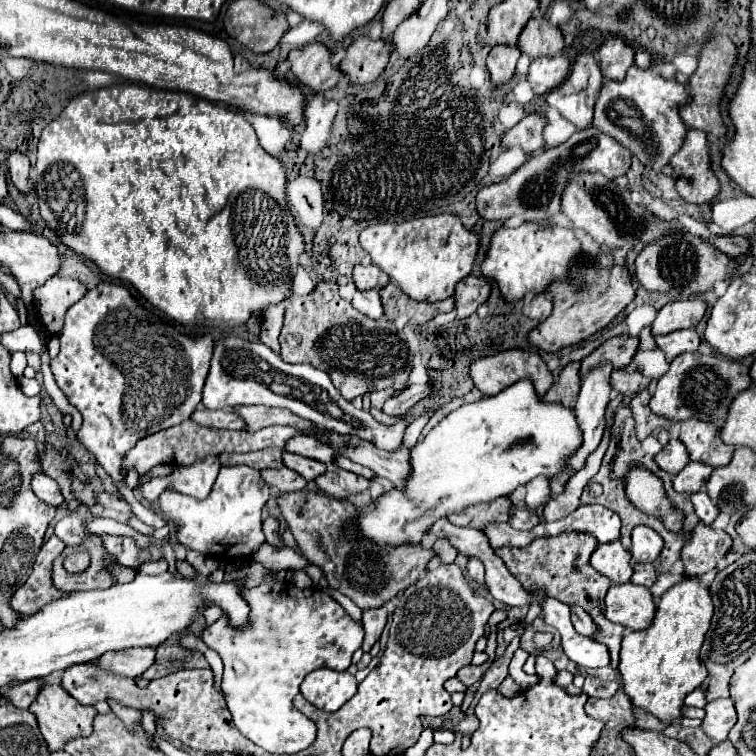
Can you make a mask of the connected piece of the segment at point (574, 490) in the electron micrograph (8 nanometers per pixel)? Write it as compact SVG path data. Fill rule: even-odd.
M610 430L604 433L602 443L598 445L596 453L592 453L592 457L586 459L584 469L580 469L580 473L576 473L576 475L570 479L566 491L564 491L560 497L548 501L548 505L546 505L546 509L544 509L544 519L546 519L546 521L558 521L558 519L570 515L570 513L580 505L582 489L584 489L584 485L598 473L600 463L602 463L602 457L604 457L604 453L606 453L606 449L608 449L608 443L610 443L610 435Z

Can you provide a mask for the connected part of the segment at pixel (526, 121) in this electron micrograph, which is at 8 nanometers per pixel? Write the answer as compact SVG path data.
M536 113L526 115L520 123L516 123L512 129L506 131L504 145L506 147L520 145L524 147L526 153L534 153L544 147L544 137L542 137L544 127L546 127L546 117Z

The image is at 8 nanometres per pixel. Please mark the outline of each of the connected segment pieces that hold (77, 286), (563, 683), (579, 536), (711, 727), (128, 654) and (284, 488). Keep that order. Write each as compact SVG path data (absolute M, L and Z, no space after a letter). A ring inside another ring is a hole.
M52 277L40 289L34 291L34 305L46 327L48 337L56 337L62 331L64 315L70 305L86 295L86 285L78 279Z
M560 671L558 673L558 677L556 677L556 683L564 689L564 691L568 691L570 695L582 695L584 691L582 689L578 689L578 687L574 687L574 683L572 683L572 673L570 671Z
M562 533L556 537L544 537L544 539L536 539L532 541L528 547L500 547L494 549L496 555L506 563L508 571L522 583L522 587L526 591L532 589L540 589L544 587L548 597L556 597L558 601L564 603L576 603L580 607L586 609L586 613L596 621L596 639L600 643L604 643L610 651L612 669L618 669L618 661L620 661L620 641L622 641L622 633L624 627L610 623L604 617L604 597L608 587L612 585L608 577L600 575L592 565L590 565L590 555L592 551L598 547L598 539L594 535L588 533Z
M714 699L704 707L706 717L702 721L704 733L714 741L724 741L736 723L736 709L730 699Z
M140 647L140 649L124 649L118 653L106 653L96 663L102 669L112 669L114 673L126 677L140 677L148 667L154 665L154 649Z
M282 467L282 469L264 469L264 471L260 471L260 475L274 491L280 491L280 493L306 489L304 477L300 477L296 471L286 469L286 467Z

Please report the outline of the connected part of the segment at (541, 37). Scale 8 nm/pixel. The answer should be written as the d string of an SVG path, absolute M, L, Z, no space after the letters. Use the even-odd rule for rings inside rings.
M546 17L530 19L518 37L518 45L530 59L556 55L564 47L564 35L560 27L552 25Z

